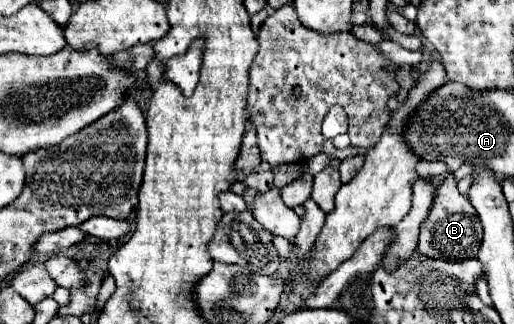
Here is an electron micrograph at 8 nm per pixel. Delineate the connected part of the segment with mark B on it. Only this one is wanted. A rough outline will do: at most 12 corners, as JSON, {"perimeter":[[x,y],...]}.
{"perimeter":[[449,173],[437,187],[419,251],[465,261],[479,253],[477,211]]}

